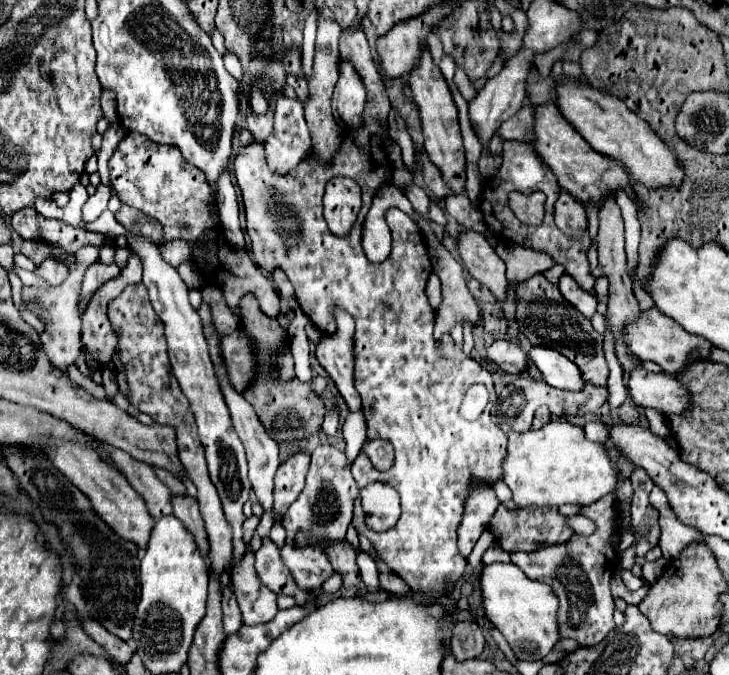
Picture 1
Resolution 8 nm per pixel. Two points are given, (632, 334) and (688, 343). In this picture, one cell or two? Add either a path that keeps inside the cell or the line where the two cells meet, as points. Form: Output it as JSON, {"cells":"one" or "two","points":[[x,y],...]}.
{"cells":"one","points":[[660,341]]}

